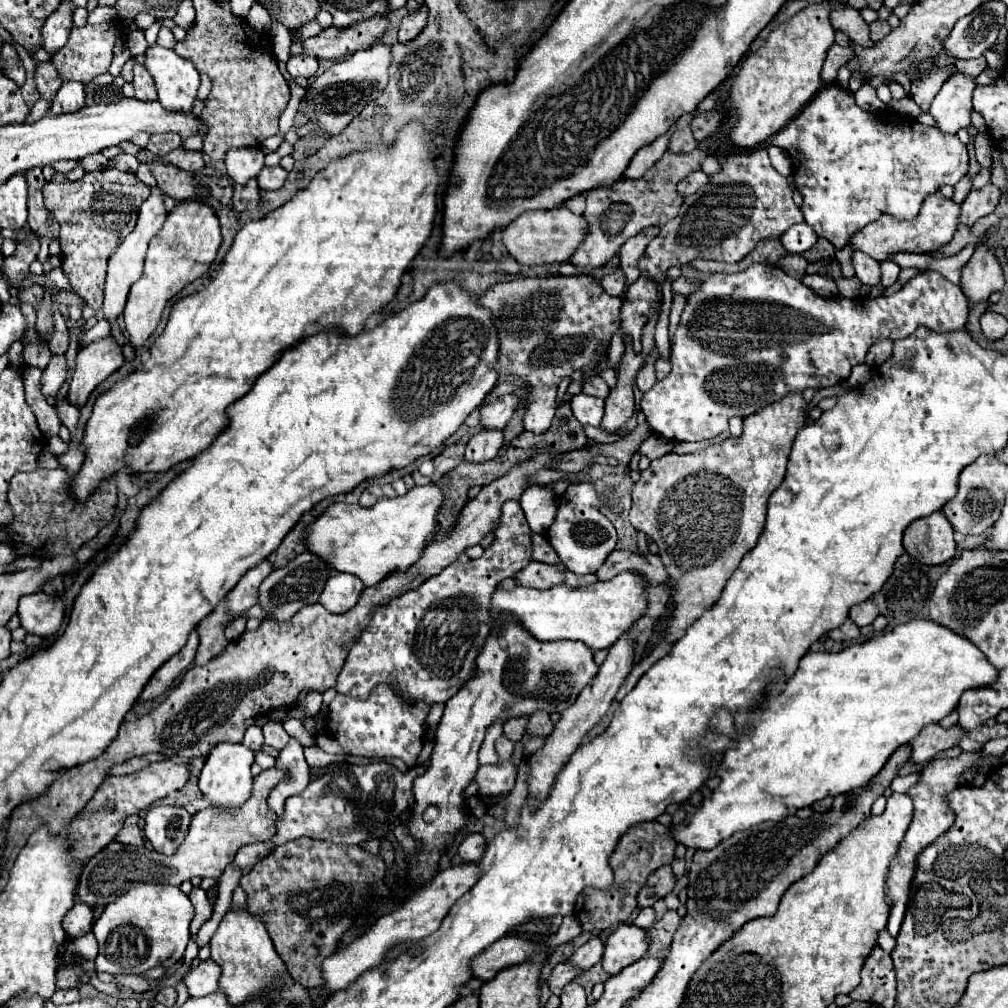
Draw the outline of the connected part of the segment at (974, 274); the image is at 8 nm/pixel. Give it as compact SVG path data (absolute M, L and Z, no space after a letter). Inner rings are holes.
M980 243L966 267L962 269L960 287L966 297L970 297L974 303L988 301L992 291L998 291L1004 287L1002 267L1000 261L994 255L994 249Z

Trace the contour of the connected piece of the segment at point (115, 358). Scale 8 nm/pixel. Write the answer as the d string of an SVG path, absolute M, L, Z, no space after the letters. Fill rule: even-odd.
M98 339L82 347L76 355L76 369L68 389L68 401L76 407L84 407L88 395L108 375L112 375L124 363L122 347L112 339Z

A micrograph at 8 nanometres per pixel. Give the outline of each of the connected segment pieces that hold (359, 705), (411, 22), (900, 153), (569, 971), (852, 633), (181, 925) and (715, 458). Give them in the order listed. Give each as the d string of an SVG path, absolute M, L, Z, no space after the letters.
M378 685L366 701L354 701L346 695L336 695L330 703L330 721L328 731L342 745L348 755L364 755L364 757L398 757L406 765L414 765L418 753L422 751L422 735L424 735L424 719L428 715L430 705L416 703L410 705L394 693L394 689L386 685Z
M422 5L420 11L406 15L406 17L402 19L402 23L400 23L398 41L400 41L400 43L408 43L408 41L416 39L416 37L422 33L422 29L426 27L426 19L428 19L428 15L426 15L426 7L424 7L424 5Z
M838 83L822 89L788 127L774 135L770 145L788 151L792 159L794 183L804 197L804 221L836 249L842 249L858 229L876 221L880 215L912 219L920 211L926 195L936 193L942 185L956 185L968 173L968 149L956 135L946 135L936 127L926 127L890 109L864 111L856 105L854 95Z
M564 961L564 963L556 965L554 971L552 971L552 975L550 975L550 979L548 979L550 991L552 991L554 995L560 995L562 989L564 989L564 985L572 983L578 975L582 975L582 969L578 969L578 967L576 967L574 963L570 963L570 961Z
M848 619L844 625L830 631L828 635L830 635L830 639L836 639L836 641L850 641L850 639L856 639L860 635L860 627Z
M146 883L130 889L114 903L106 905L92 931L96 935L100 953L96 957L96 969L106 973L134 973L142 975L152 967L172 967L182 959L186 943L190 939L188 925L194 909L190 899L172 885Z
M794 391L794 393L788 393L782 401L774 403L774 405L768 405L766 409L758 411L756 415L750 415L744 419L744 433L740 437L728 437L726 441L720 441L720 443L714 443L702 451L696 451L696 453L684 453L684 455L676 455L676 453L668 453L656 461L650 463L650 467L646 471L642 471L640 479L634 483L632 487L632 509L630 509L630 523L638 529L638 531L644 531L660 549L660 559L668 571L668 577L670 577L670 585L672 585L672 605L674 605L674 611L668 619L668 631L666 631L666 641L668 643L676 643L684 633L686 629L692 625L694 619L698 619L706 609L710 609L718 599L720 599L720 593L726 585L726 581L732 577L732 573L738 569L742 557L756 545L762 529L764 529L764 517L766 517L766 507L768 507L768 497L770 493L774 493L774 489L778 489L778 485L782 483L782 477L786 475L786 463L788 463L788 455L790 455L790 449L794 445L794 439L798 435L798 431L806 425L806 403L802 399L802 393L800 391Z

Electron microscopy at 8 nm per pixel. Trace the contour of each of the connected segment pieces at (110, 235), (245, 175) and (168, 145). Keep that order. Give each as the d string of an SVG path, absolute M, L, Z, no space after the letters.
M102 169L86 173L82 179L70 183L62 173L44 187L44 205L60 223L62 269L68 275L74 291L92 307L100 309L104 299L106 263L128 233L134 231L138 209L150 195L150 187L138 181L136 175L118 169Z
M232 149L226 159L226 171L228 175L240 183L246 185L250 179L258 177L258 173L264 167L264 153L262 149Z
M158 133L158 135L150 135L146 149L152 151L156 157L164 157L170 151L174 151L176 147L180 147L180 143L182 143L182 139L176 133Z

